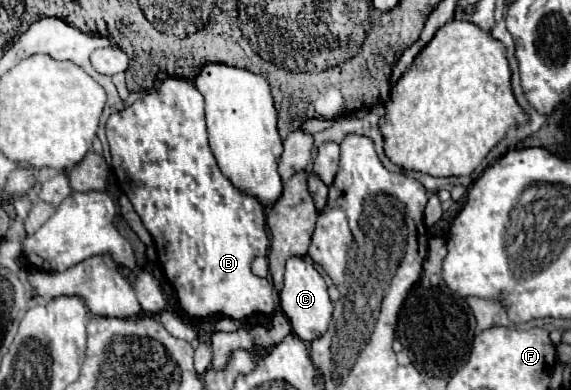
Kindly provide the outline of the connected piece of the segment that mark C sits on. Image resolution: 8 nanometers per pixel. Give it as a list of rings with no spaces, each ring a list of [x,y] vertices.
[[[291,256],[287,260],[285,284],[279,292],[279,298],[281,298],[281,308],[293,326],[293,332],[301,340],[313,342],[315,338],[319,338],[327,330],[329,320],[331,320],[331,312],[333,312],[333,304],[327,294],[327,284],[325,284],[323,276],[317,272],[317,268],[313,266],[313,260],[307,260],[301,256]]]

